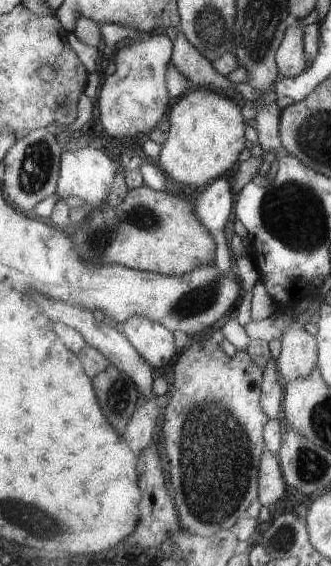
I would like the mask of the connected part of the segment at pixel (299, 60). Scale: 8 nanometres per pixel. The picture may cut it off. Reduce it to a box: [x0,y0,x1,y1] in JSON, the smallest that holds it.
[275,21,307,78]

